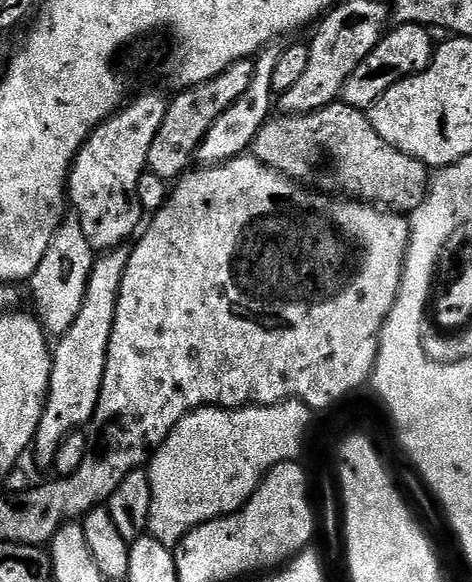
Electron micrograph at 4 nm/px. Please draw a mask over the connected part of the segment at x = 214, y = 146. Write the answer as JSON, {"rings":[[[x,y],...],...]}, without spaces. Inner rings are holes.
{"rings":[[[274,49],[263,50],[257,56],[252,85],[248,85],[248,93],[244,93],[244,97],[240,97],[240,101],[236,101],[236,105],[224,109],[224,113],[220,113],[220,117],[216,117],[216,125],[212,125],[212,129],[208,129],[204,141],[198,147],[196,159],[199,164],[227,163],[230,159],[247,154],[253,148],[260,129],[272,115],[272,96],[274,95],[272,69],[276,69],[277,60],[278,51]]]}

